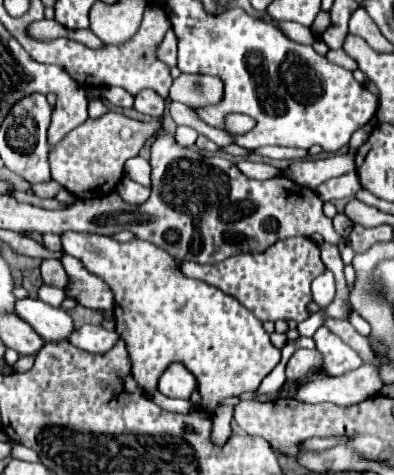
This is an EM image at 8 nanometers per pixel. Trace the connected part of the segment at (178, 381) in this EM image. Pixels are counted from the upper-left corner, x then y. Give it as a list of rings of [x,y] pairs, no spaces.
[[[171,364],[163,376],[159,378],[159,392],[167,398],[183,398],[191,400],[193,392],[197,390],[197,380],[183,368],[183,364]]]

